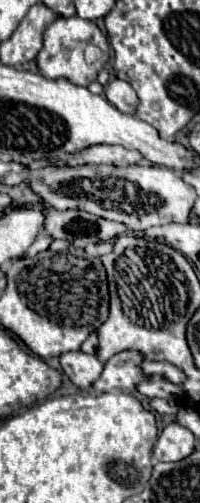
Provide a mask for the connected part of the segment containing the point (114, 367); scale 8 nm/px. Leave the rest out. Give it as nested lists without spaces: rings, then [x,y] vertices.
[[[118,352],[112,356],[106,366],[102,376],[92,384],[94,392],[112,392],[112,390],[122,390],[122,392],[134,392],[134,386],[144,378],[140,370],[142,362],[140,352]]]

